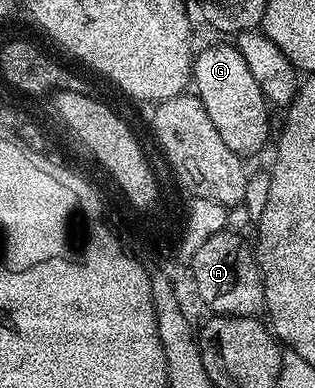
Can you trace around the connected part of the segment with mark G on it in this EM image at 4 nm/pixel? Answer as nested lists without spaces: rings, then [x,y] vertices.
[[[218,41],[201,48],[192,59],[192,87],[228,149],[235,151],[238,156],[247,157],[267,146],[266,138],[270,135],[270,115],[266,112],[268,104],[260,85],[256,85],[252,73],[248,73],[248,65],[244,65],[244,57],[240,57],[237,46],[230,44],[229,47],[228,44]]]

